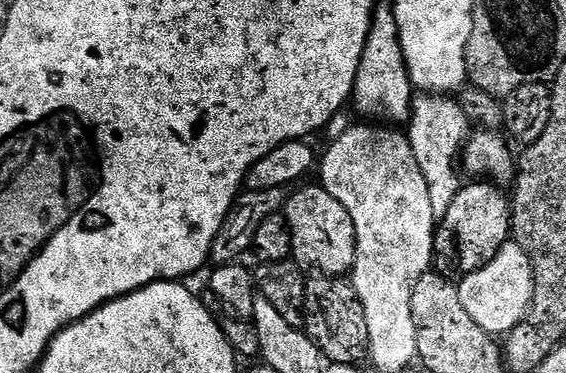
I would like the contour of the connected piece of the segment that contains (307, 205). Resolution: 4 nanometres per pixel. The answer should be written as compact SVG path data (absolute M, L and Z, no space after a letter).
M320 185L304 187L289 196L284 214L293 233L291 258L302 271L344 277L353 270L358 251L355 226L340 201Z

